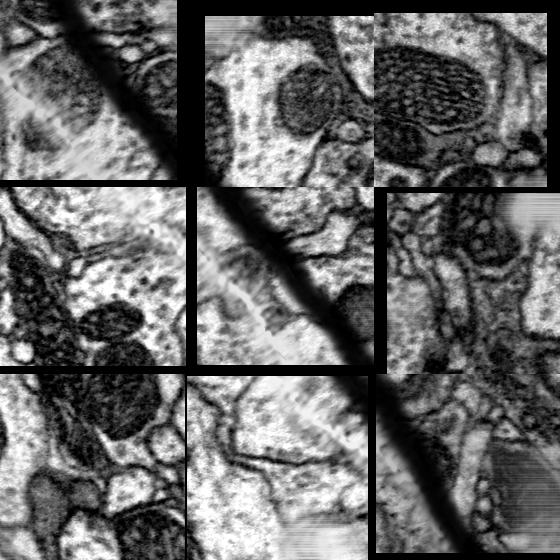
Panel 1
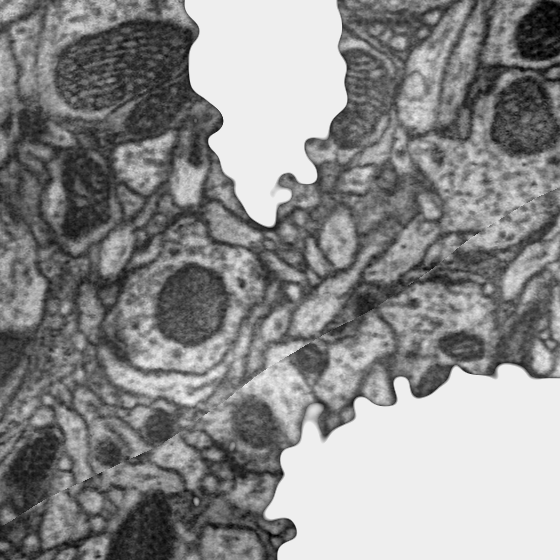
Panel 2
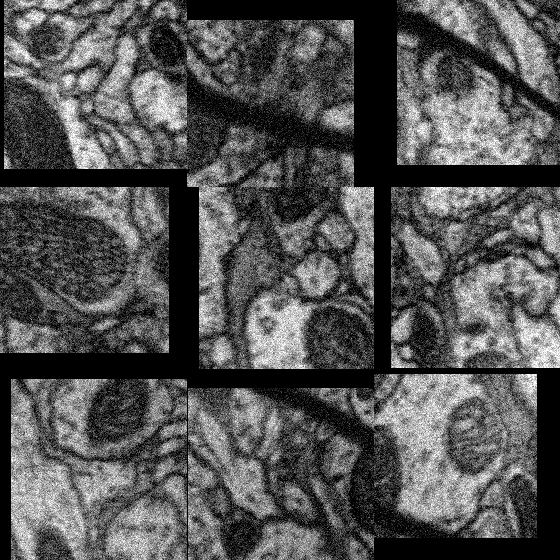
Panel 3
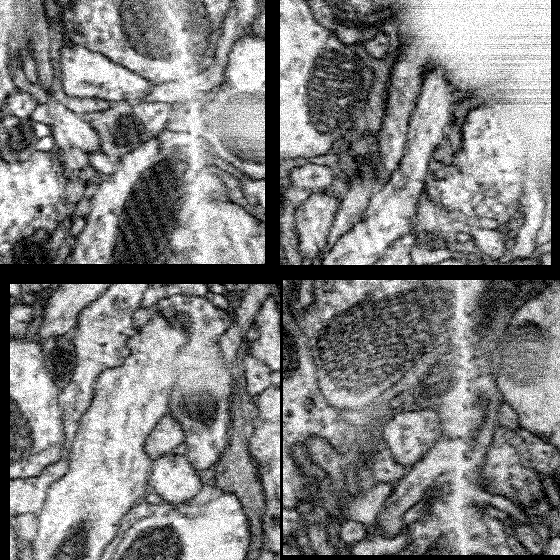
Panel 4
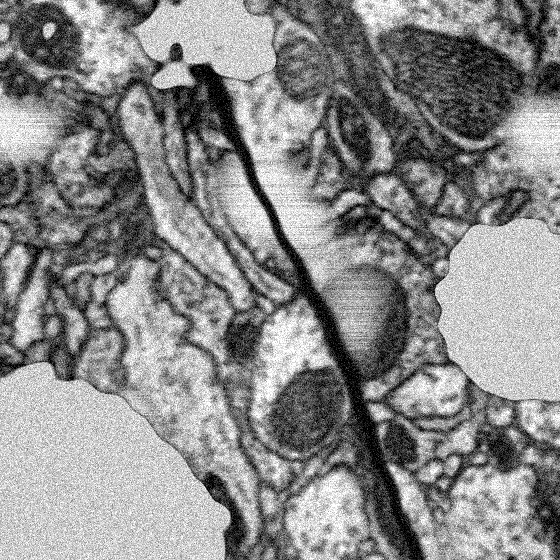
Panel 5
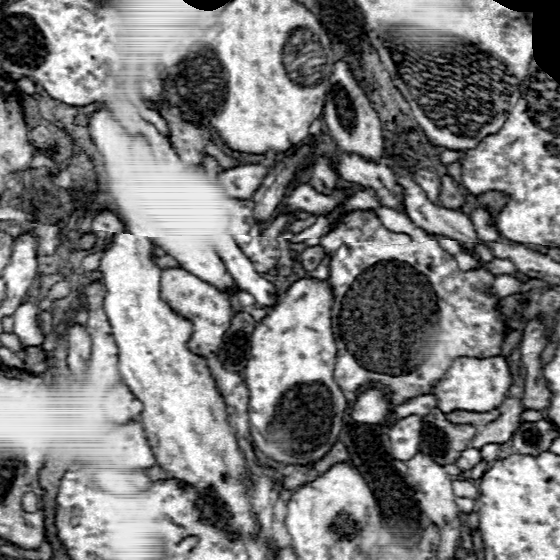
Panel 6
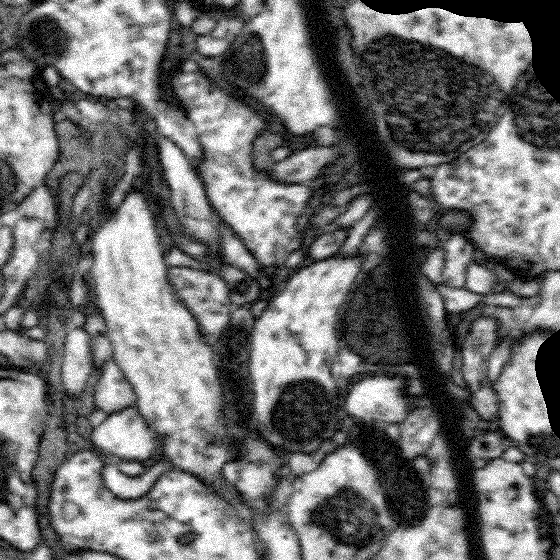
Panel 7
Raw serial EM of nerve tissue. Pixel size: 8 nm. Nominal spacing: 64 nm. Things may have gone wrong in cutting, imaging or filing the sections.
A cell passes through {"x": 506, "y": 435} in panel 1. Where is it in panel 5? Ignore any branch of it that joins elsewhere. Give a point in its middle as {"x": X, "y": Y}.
{"x": 501, "y": 413}

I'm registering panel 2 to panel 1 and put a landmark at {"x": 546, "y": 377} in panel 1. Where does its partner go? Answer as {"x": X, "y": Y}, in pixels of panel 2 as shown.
{"x": 3, "y": 372}

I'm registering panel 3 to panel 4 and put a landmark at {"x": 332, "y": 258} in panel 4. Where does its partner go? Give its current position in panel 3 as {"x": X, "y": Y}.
{"x": 228, "y": 445}

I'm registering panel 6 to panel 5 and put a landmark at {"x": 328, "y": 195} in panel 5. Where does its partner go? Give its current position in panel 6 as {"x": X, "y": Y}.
{"x": 325, "y": 190}

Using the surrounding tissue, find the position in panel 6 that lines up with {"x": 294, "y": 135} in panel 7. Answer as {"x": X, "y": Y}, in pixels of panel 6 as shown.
{"x": 245, "y": 148}

